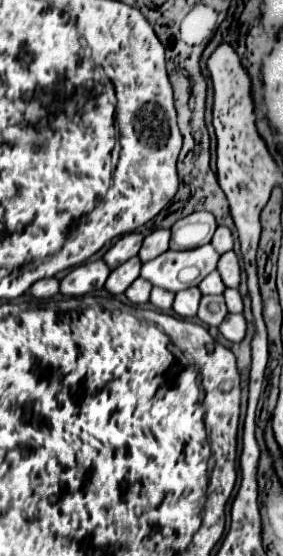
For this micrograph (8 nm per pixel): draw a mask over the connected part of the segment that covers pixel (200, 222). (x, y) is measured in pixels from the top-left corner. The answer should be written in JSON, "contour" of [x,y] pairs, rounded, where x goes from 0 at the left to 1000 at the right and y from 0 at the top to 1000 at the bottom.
{"contour":[[[678,381],[650,388],[601,410],[601,450],[678,450],[735,439],[763,406],[770,403],[742,381]]]}

